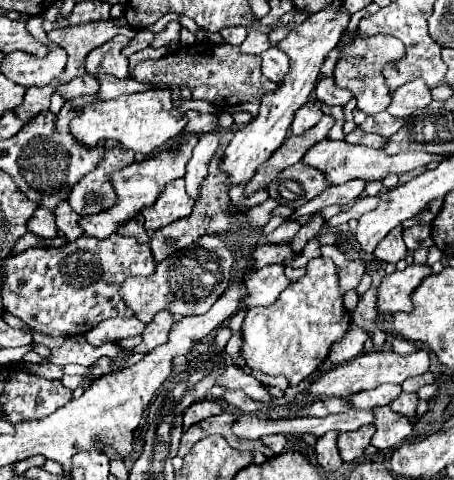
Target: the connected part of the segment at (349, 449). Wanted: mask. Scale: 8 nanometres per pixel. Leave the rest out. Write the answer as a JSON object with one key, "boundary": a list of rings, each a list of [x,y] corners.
{"boundary":[[[365,425],[365,427],[359,427],[357,431],[351,431],[351,433],[339,433],[337,447],[339,447],[341,459],[355,461],[357,457],[361,457],[363,449],[369,445],[373,433],[375,433],[375,425]]]}

